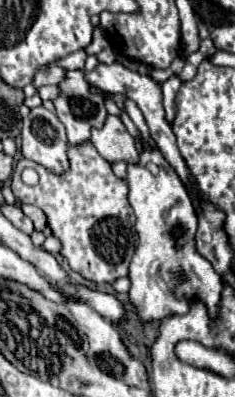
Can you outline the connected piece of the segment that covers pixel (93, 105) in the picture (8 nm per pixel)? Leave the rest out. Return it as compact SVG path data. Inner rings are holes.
M67 70L59 88L61 96L53 102L55 112L67 128L69 144L81 146L83 142L89 142L91 128L99 128L107 120L105 102L101 96L89 92L89 84L81 70Z

